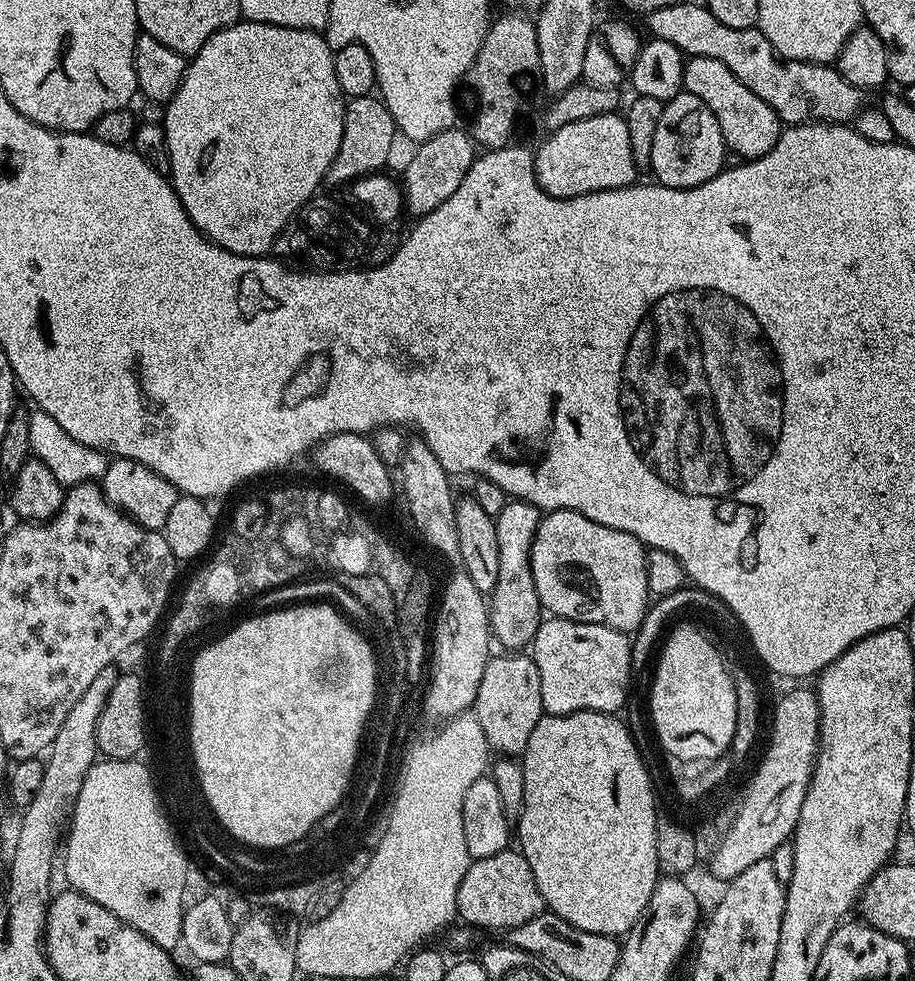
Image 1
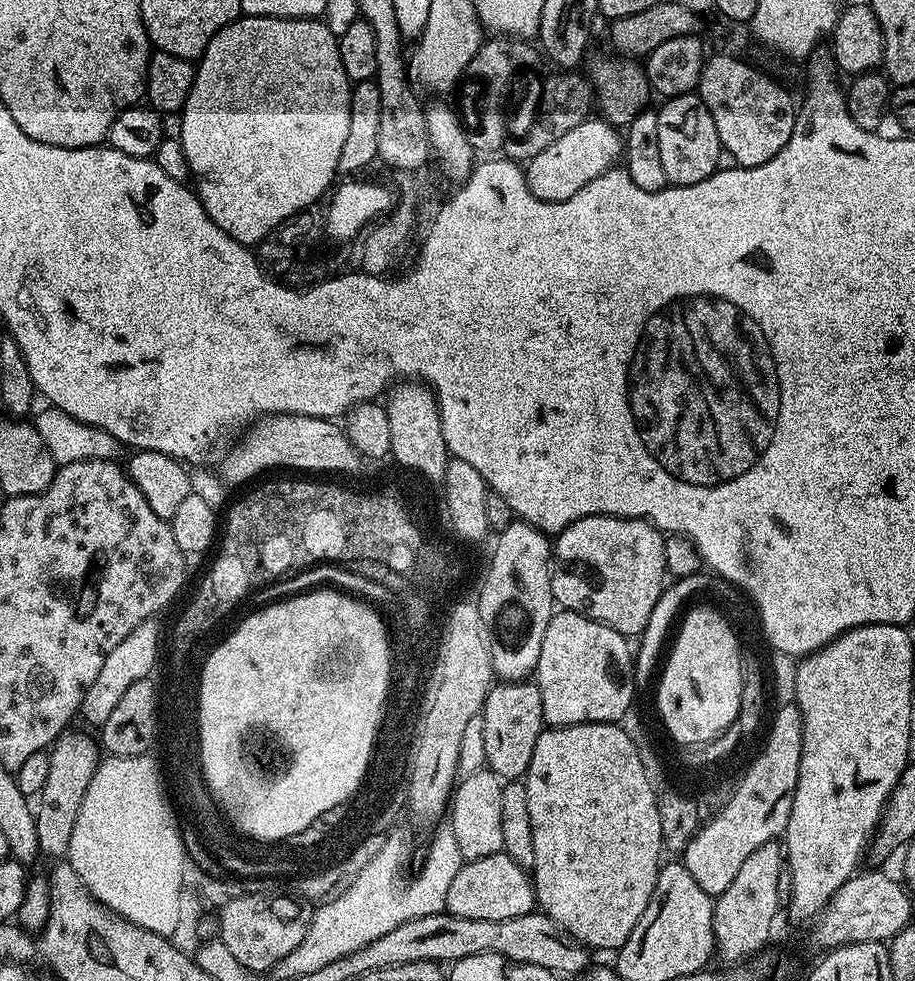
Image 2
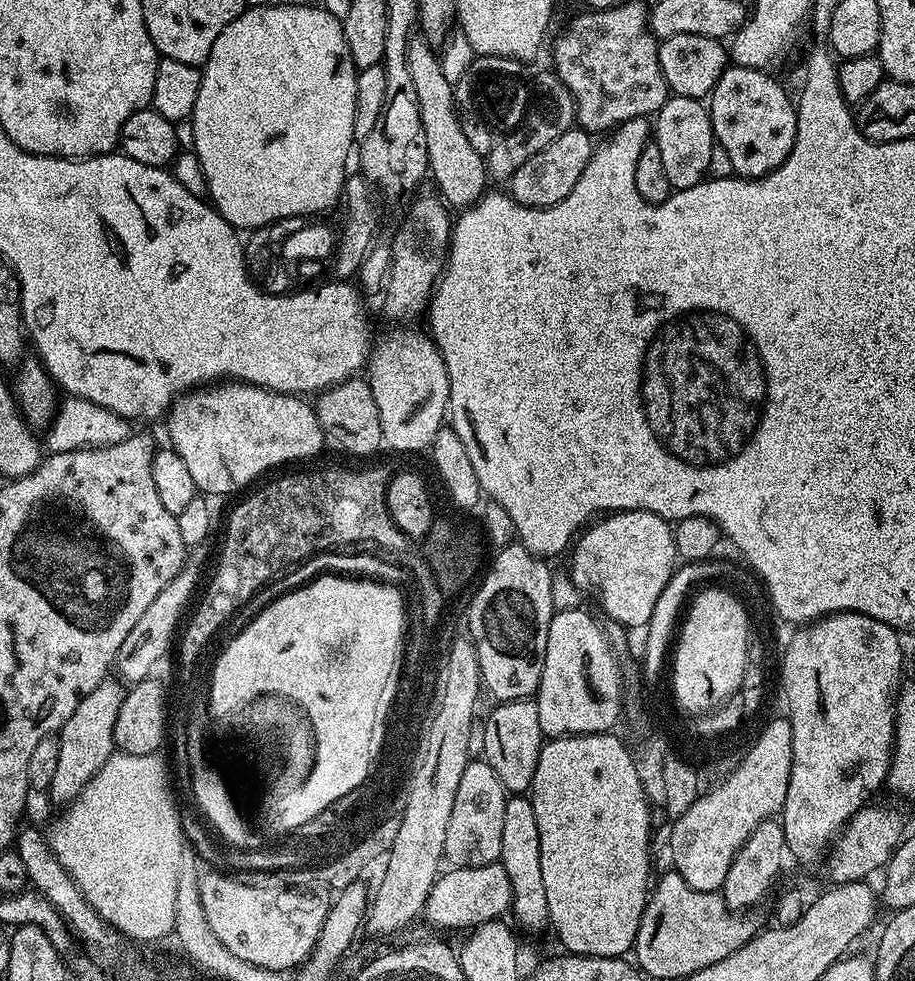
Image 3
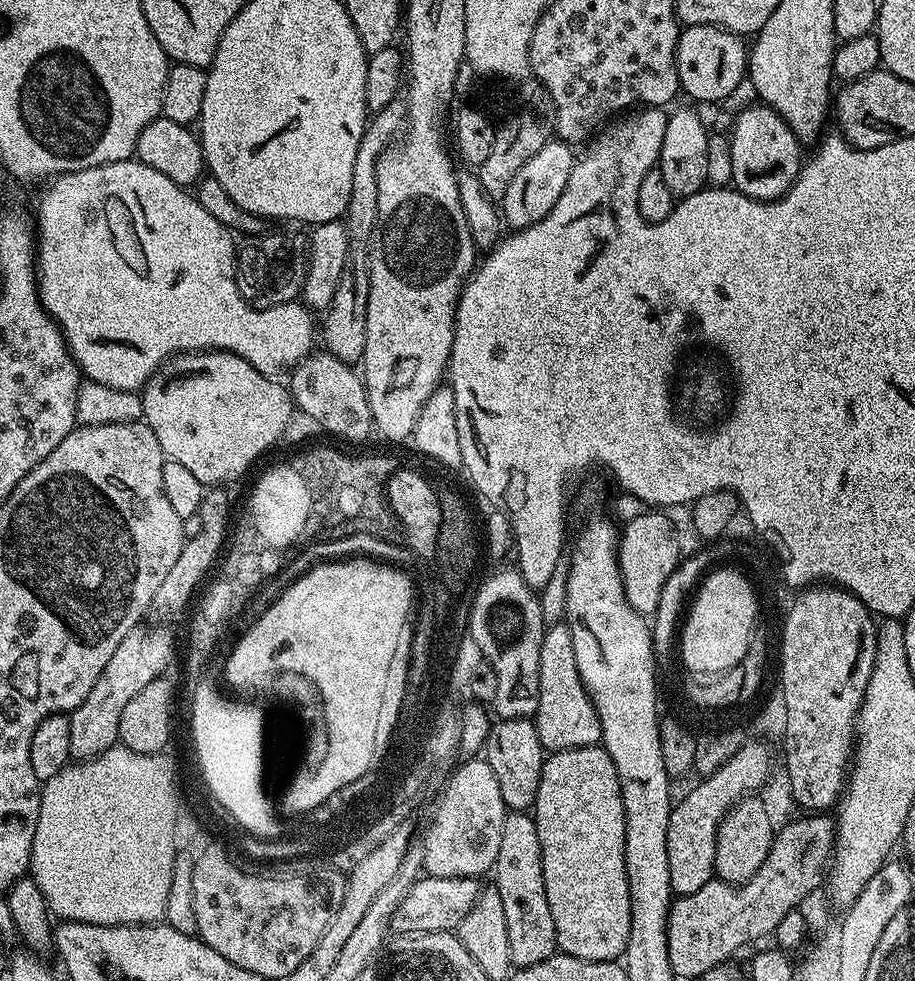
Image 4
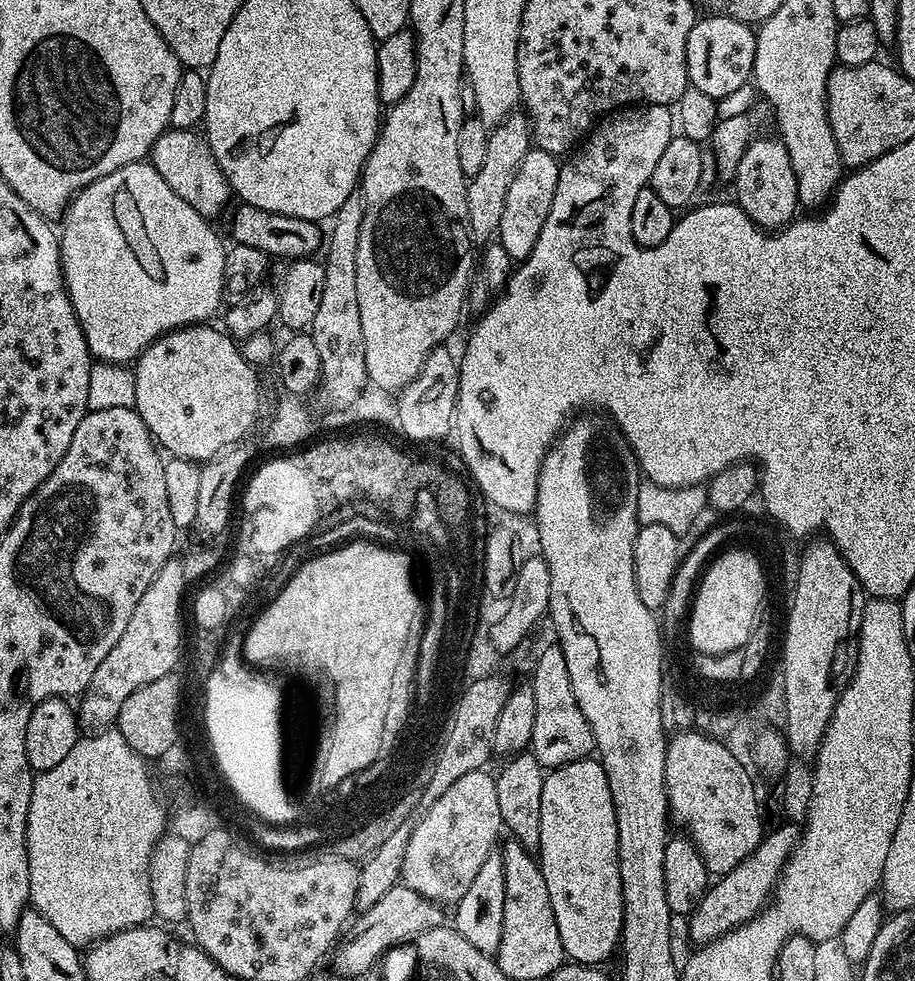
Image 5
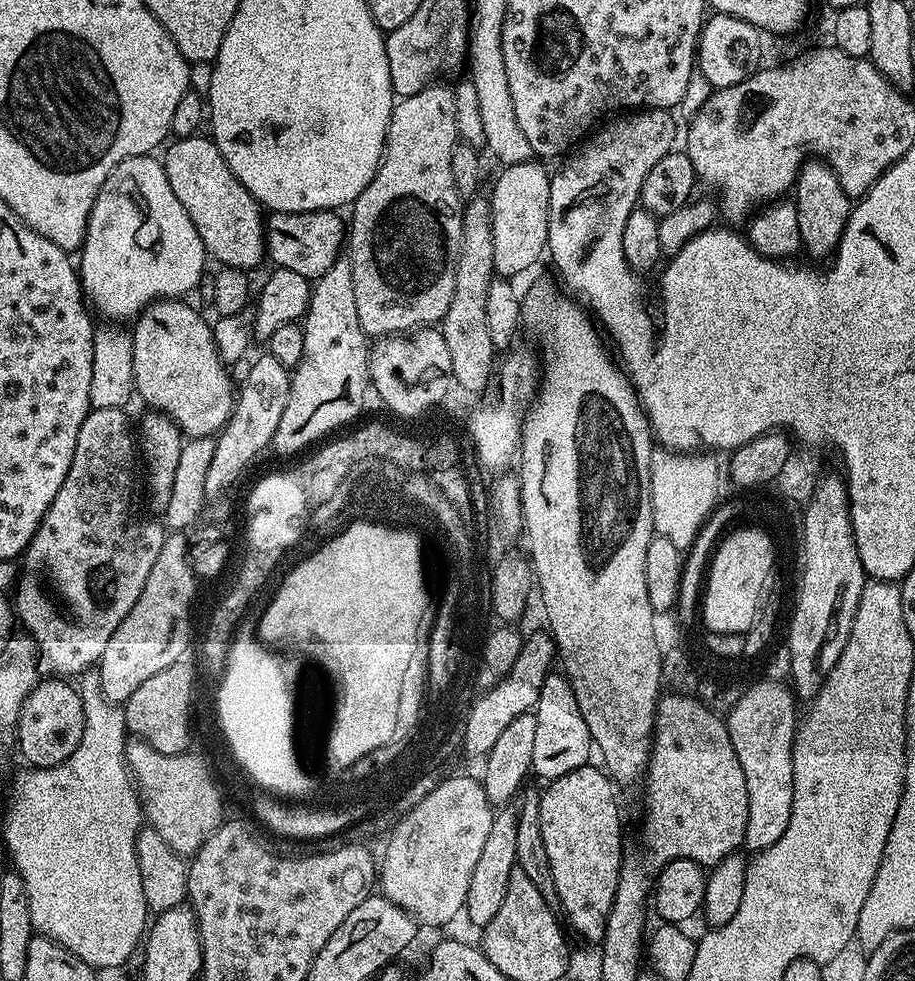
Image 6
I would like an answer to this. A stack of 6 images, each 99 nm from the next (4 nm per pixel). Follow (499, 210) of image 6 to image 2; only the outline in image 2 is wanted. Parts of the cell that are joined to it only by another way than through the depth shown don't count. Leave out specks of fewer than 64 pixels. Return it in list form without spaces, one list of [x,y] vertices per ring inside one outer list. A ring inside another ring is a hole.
[[[590,118],[556,139],[547,150],[542,150],[542,154],[534,154],[534,158],[527,161],[524,177],[534,198],[562,202],[570,198],[570,194],[578,194],[586,182],[594,182],[594,178],[613,167],[621,156],[621,133],[603,118]]]

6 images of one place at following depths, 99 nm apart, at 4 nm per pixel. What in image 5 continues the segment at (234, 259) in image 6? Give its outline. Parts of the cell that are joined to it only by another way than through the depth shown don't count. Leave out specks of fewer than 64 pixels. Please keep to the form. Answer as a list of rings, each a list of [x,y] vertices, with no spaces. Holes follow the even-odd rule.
[[[173,127],[165,129],[165,132],[155,140],[148,158],[152,167],[166,179],[176,196],[182,198],[188,205],[194,206],[194,210],[209,220],[215,219],[215,216],[225,208],[229,198],[232,198],[228,179],[218,166],[212,148],[207,139],[195,129]]]

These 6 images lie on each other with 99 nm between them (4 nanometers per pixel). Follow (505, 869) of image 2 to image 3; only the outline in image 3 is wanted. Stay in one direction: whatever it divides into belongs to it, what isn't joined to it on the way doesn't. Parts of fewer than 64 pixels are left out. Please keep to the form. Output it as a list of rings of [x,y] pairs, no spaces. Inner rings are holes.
[[[497,862],[477,868],[449,867],[441,871],[434,886],[428,891],[422,916],[436,928],[471,930],[480,924],[501,919],[511,907],[510,878],[507,877],[504,867]]]

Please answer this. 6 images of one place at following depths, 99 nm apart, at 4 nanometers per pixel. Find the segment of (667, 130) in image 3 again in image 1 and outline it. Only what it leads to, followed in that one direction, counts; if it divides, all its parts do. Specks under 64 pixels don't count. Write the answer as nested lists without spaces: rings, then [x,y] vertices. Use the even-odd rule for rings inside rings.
[[[679,92],[665,103],[662,118],[658,118],[658,130],[654,130],[654,150],[650,172],[667,188],[693,188],[726,167],[726,145],[718,118],[694,94]]]

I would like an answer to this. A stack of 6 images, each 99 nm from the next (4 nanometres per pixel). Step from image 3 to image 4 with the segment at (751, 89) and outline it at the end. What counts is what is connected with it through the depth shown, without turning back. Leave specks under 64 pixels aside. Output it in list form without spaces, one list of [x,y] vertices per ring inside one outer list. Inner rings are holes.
[[[756,102],[753,108],[742,109],[732,124],[732,137],[728,140],[731,187],[755,200],[776,200],[785,196],[800,174],[800,148],[802,141],[767,104]]]

